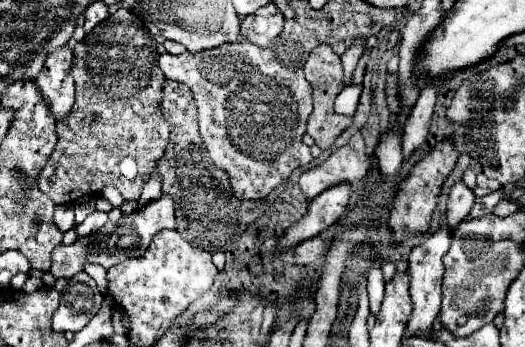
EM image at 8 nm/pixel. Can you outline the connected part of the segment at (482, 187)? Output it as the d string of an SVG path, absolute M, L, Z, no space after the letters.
M478 175L478 181L476 181L476 189L474 189L474 195L476 197L480 197L480 195L488 195L488 193L492 193L494 189L498 189L500 187L500 183L498 181L494 181L494 179L488 179L486 175Z

